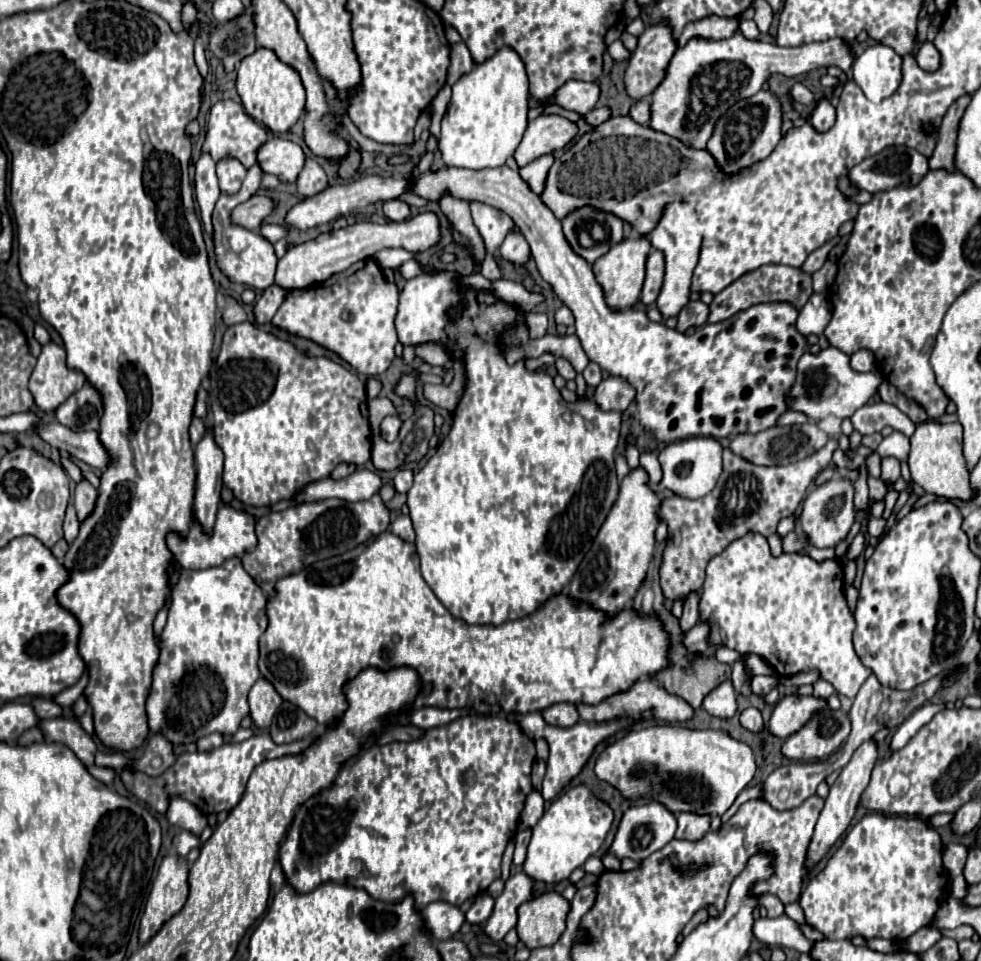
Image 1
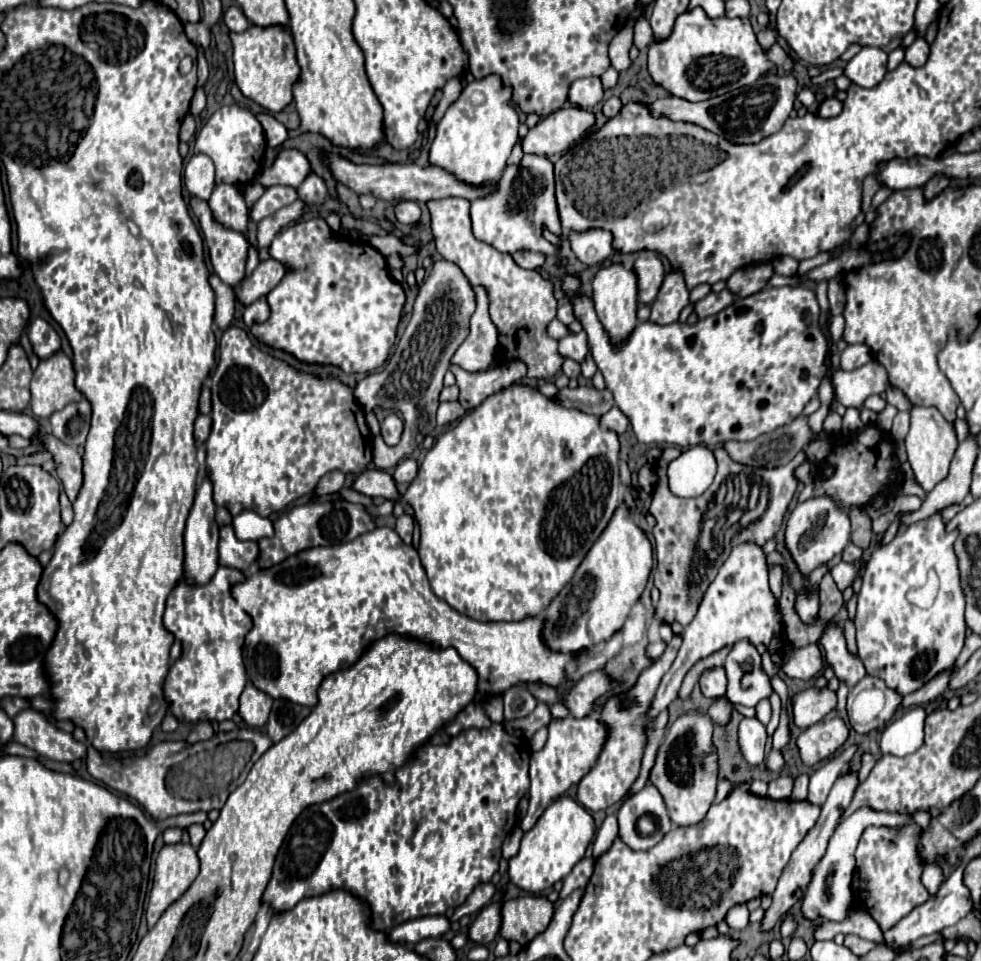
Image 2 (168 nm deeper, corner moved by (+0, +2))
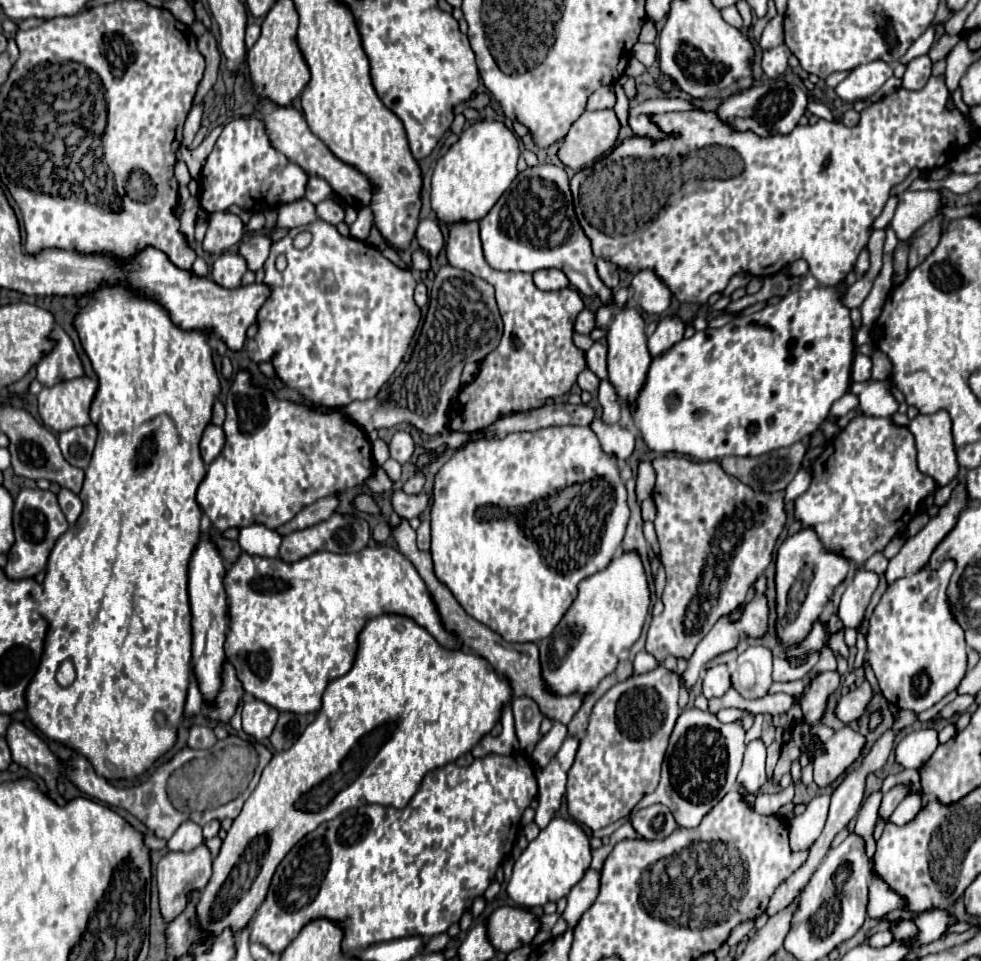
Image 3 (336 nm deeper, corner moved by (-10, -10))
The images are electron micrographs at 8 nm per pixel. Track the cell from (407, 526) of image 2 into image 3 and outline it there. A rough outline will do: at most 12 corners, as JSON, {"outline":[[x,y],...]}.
{"outline":[[422,516],[418,548],[430,550],[430,520]]}

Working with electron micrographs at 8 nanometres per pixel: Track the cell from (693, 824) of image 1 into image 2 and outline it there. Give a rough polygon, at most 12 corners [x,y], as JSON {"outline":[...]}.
{"outline":[[676,718],[648,782],[676,826],[704,818],[716,796],[714,722]]}

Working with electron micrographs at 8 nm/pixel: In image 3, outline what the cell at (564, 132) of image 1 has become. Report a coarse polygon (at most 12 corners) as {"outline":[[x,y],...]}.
{"outline":[[614,110],[584,112],[558,148],[580,170],[606,156],[618,138]]}

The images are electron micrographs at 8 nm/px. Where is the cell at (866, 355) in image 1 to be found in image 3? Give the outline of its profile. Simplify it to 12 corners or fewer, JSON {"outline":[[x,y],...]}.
{"outline":[[864,354],[854,356],[852,380],[870,380],[872,360]]}

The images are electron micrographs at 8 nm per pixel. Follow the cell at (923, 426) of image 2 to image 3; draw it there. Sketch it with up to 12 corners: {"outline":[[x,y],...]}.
{"outline":[[918,414],[916,438],[920,472],[940,488],[960,470],[950,416]]}

